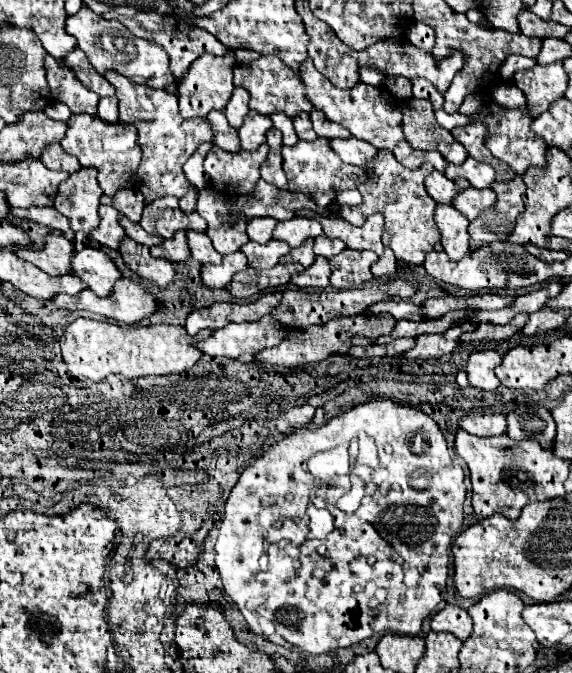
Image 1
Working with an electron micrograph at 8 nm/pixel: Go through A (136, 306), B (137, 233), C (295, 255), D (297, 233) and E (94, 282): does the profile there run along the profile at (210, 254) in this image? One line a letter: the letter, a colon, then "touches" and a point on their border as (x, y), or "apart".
A: apart
B: apart
C: apart
D: apart
E: apart

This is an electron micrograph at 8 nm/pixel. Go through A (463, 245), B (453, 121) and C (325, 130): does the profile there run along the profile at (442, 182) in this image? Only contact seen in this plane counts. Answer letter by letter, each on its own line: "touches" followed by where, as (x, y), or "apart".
A: touches (444, 203)
B: apart
C: apart

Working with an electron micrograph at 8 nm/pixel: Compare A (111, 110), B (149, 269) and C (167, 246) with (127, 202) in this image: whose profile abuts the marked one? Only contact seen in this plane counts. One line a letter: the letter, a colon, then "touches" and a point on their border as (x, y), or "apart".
A: apart
B: apart
C: apart

